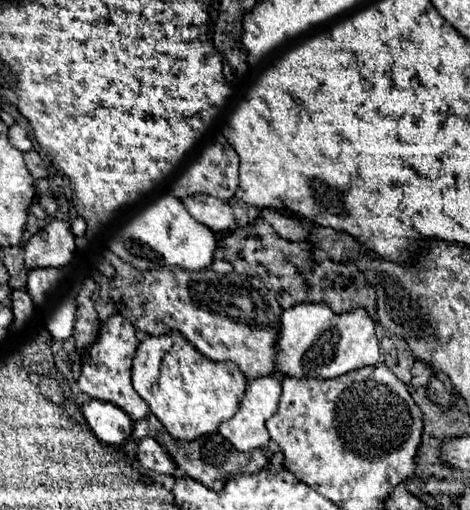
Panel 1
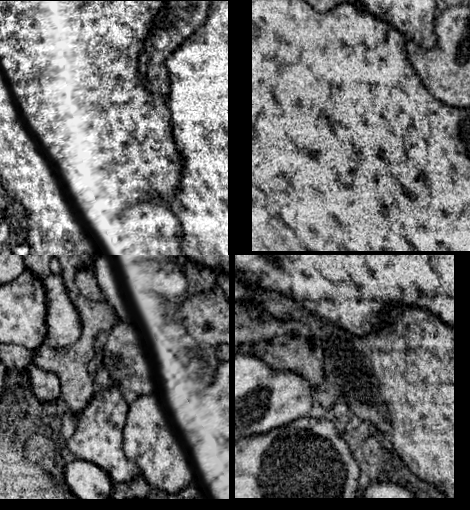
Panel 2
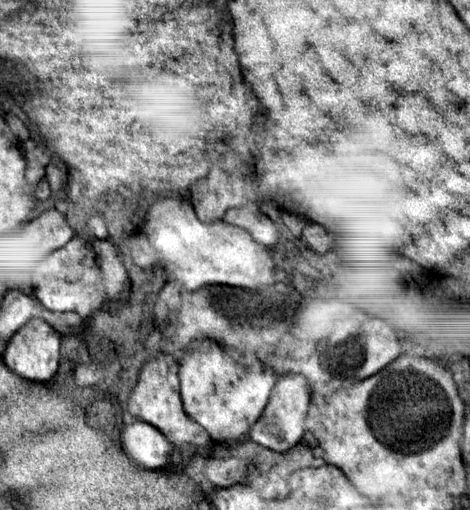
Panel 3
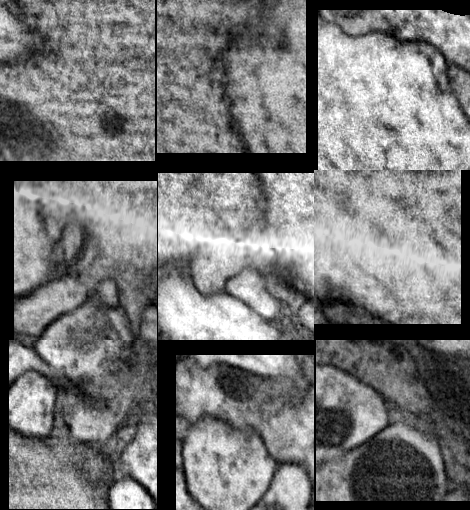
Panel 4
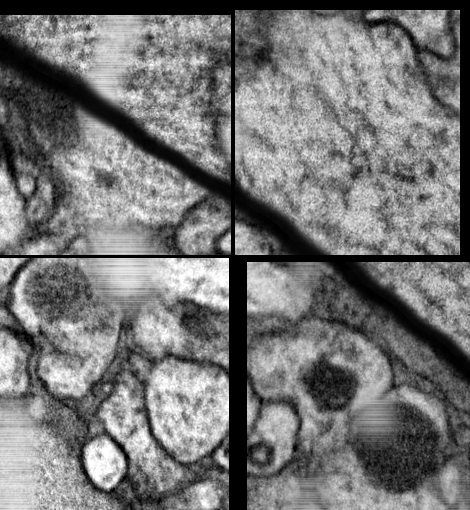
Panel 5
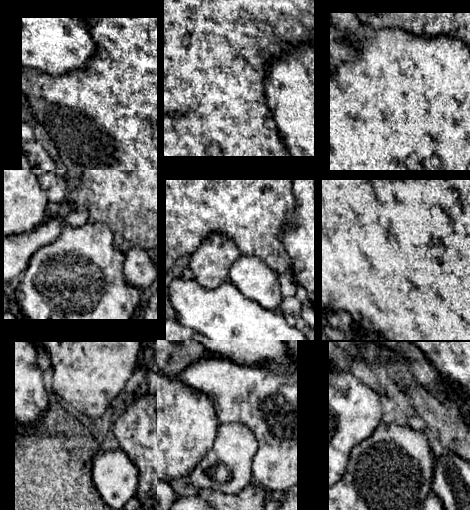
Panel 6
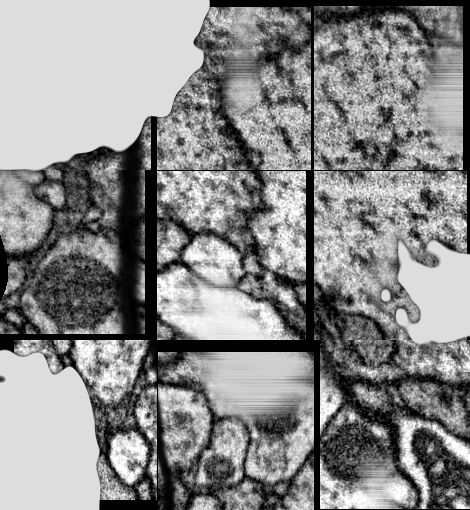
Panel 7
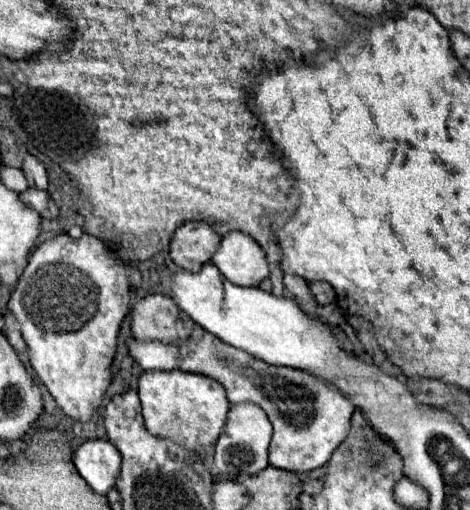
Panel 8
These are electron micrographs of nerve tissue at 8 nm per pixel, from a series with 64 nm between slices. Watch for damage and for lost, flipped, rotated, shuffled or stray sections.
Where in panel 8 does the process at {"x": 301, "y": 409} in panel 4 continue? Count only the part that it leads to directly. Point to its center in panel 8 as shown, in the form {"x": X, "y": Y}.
{"x": 311, "y": 418}

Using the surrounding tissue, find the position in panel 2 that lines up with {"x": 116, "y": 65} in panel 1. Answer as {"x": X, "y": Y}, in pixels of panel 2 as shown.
{"x": 44, "y": 114}

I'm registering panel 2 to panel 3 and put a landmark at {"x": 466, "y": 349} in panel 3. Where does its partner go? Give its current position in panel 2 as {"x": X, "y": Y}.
{"x": 367, "y": 412}

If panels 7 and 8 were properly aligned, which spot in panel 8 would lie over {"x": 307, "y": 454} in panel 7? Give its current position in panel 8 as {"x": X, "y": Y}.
{"x": 334, "y": 442}

